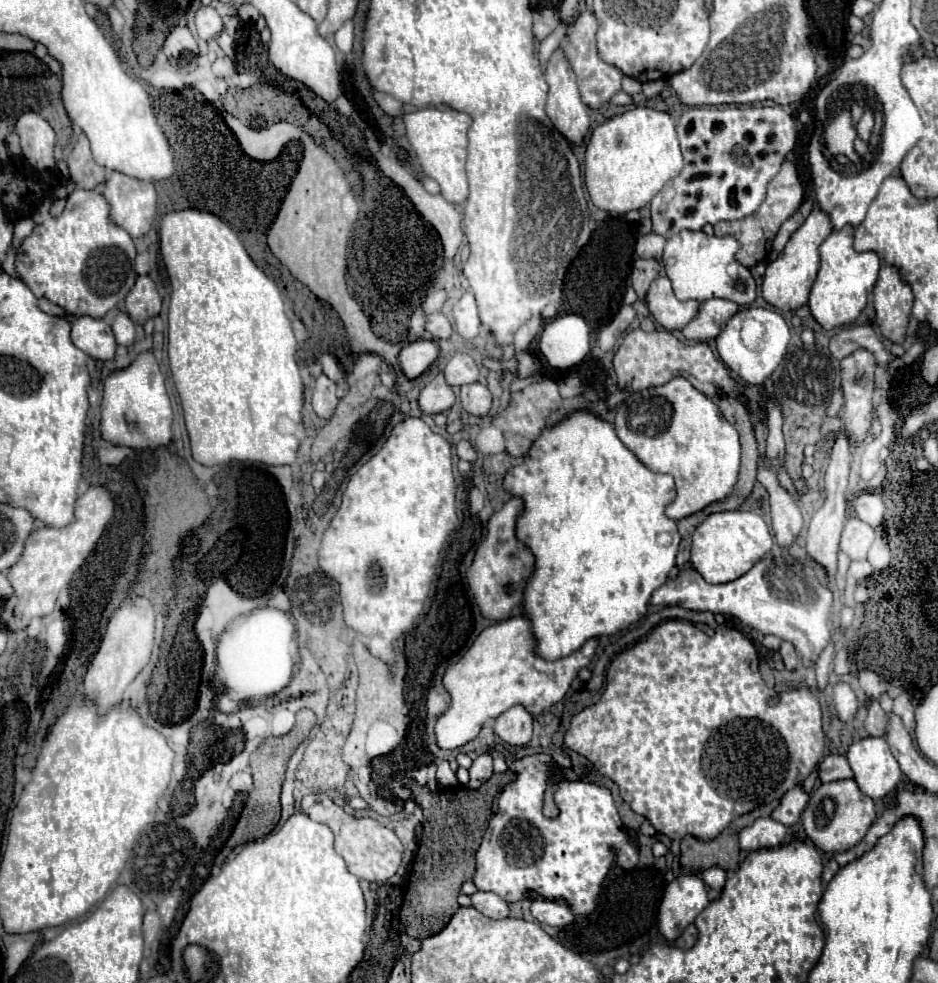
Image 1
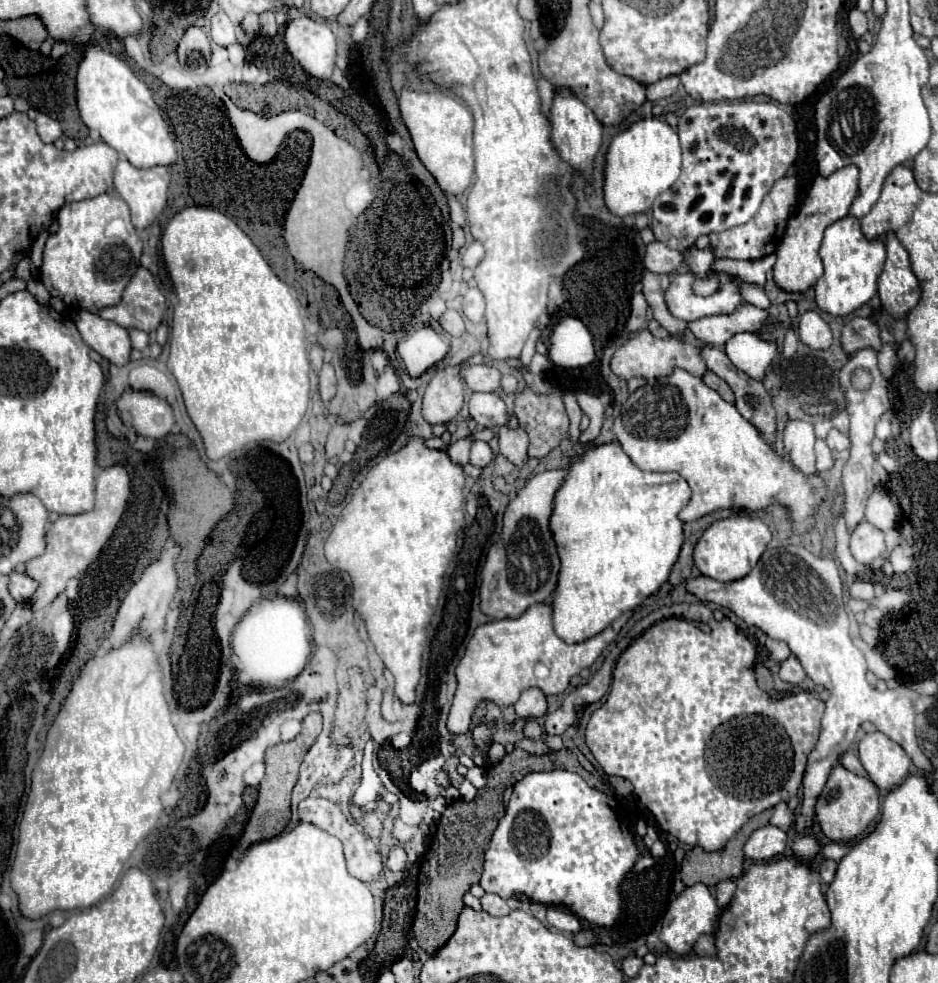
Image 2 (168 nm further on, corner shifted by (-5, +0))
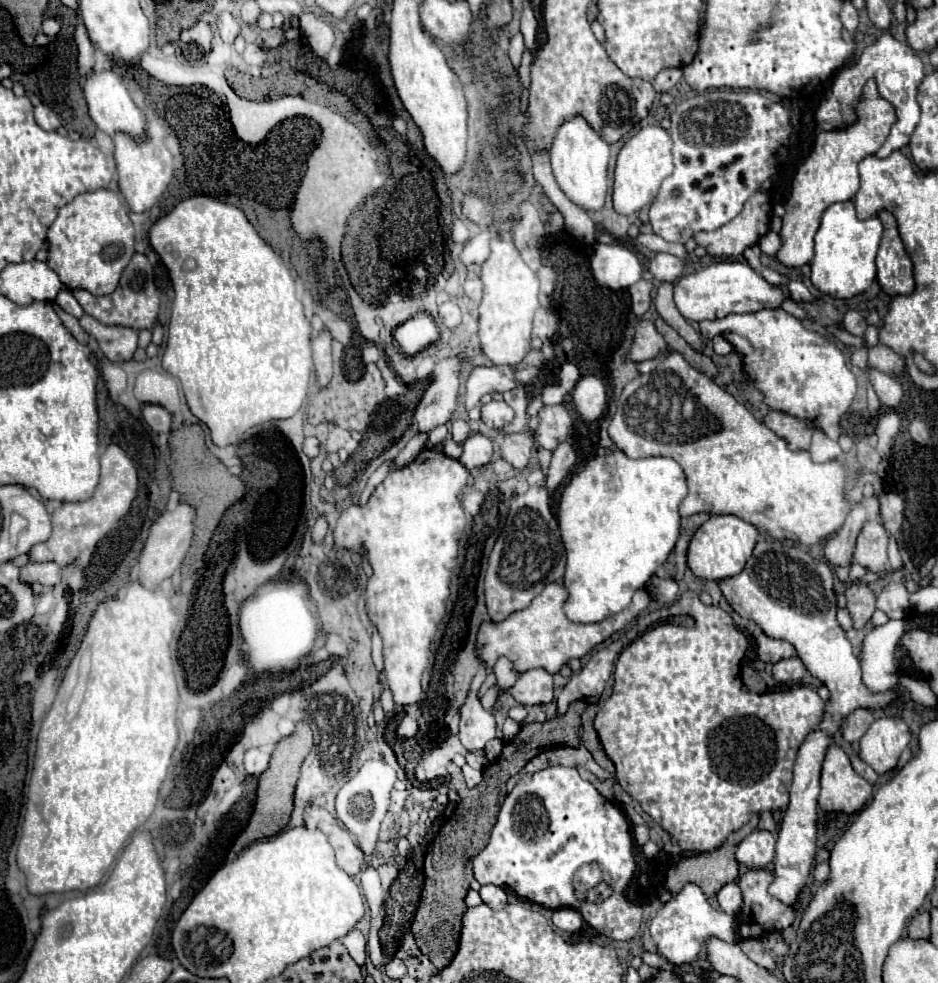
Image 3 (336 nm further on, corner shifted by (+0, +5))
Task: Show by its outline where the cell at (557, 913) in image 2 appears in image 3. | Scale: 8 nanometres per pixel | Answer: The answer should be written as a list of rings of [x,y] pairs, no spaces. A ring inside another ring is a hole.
[[[560,908],[560,910],[554,910],[552,922],[554,922],[560,930],[578,932],[580,926],[582,926],[582,916],[580,916],[576,910],[572,910],[572,908]]]

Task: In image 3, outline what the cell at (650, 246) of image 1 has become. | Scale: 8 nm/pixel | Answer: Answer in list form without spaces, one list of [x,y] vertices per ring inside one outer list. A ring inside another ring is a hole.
[[[658,252],[654,254],[654,258],[650,258],[650,272],[656,280],[660,282],[674,282],[682,276],[684,272],[684,264],[680,258],[666,254],[666,252]]]

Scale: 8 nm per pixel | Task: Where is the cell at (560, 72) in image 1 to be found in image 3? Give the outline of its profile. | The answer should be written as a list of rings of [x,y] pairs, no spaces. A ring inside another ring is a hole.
[[[574,116],[566,120],[550,146],[550,158],[552,158],[552,170],[558,186],[562,192],[580,208],[584,210],[600,210],[604,206],[606,198],[606,172],[608,172],[608,158],[610,158],[610,148],[606,140],[582,116]]]

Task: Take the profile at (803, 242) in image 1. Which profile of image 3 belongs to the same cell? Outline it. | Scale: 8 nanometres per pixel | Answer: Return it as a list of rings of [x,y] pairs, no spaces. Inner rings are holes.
[[[870,80],[864,86],[862,102],[858,104],[858,122],[840,132],[820,132],[816,146],[808,160],[798,168],[792,182],[792,196],[785,202],[786,214],[782,218],[782,248],[776,252],[776,260],[788,268],[800,268],[812,262],[814,256],[814,234],[820,226],[820,216],[830,204],[852,200],[860,188],[858,164],[874,154],[886,140],[890,126],[894,124],[894,108],[878,96],[876,84]]]

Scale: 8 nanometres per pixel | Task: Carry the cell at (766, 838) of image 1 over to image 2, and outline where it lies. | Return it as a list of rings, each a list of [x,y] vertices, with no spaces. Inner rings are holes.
[[[765,825],[757,829],[745,843],[745,857],[755,861],[769,861],[777,855],[783,855],[787,847],[787,835],[779,827]]]

